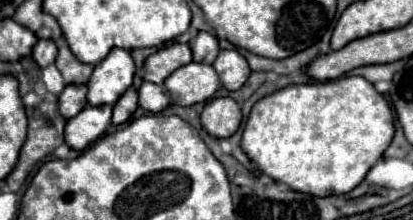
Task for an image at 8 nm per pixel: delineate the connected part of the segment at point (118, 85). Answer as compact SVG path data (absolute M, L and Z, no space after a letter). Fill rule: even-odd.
M111 49L109 55L95 67L87 87L87 101L89 105L113 105L123 91L127 91L133 83L135 63L129 51L125 49Z

